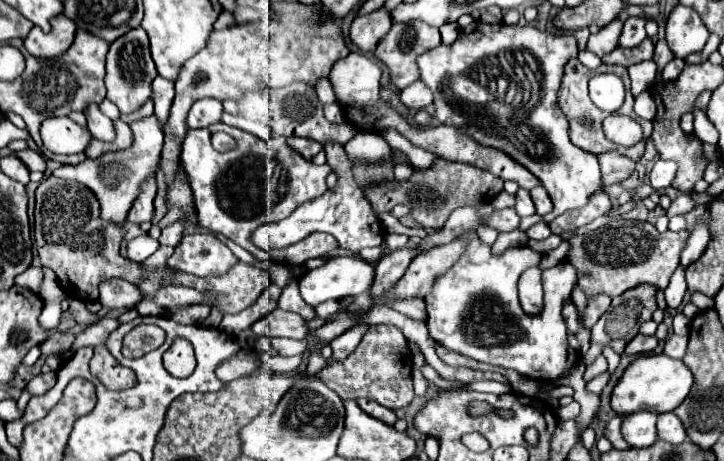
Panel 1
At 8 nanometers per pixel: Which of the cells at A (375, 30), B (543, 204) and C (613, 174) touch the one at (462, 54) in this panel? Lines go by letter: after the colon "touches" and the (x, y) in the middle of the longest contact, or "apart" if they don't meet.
A: apart
B: touches (550, 199)
C: touches (600, 170)

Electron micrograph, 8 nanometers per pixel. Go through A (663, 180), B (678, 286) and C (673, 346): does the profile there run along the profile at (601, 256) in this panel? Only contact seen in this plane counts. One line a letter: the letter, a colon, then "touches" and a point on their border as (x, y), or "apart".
A: apart
B: touches (670, 277)
C: apart

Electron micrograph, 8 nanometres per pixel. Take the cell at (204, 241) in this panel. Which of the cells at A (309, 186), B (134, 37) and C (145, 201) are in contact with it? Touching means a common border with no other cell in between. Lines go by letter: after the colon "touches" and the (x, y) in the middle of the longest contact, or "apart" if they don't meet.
A: touches (209, 231)
B: apart
C: apart

